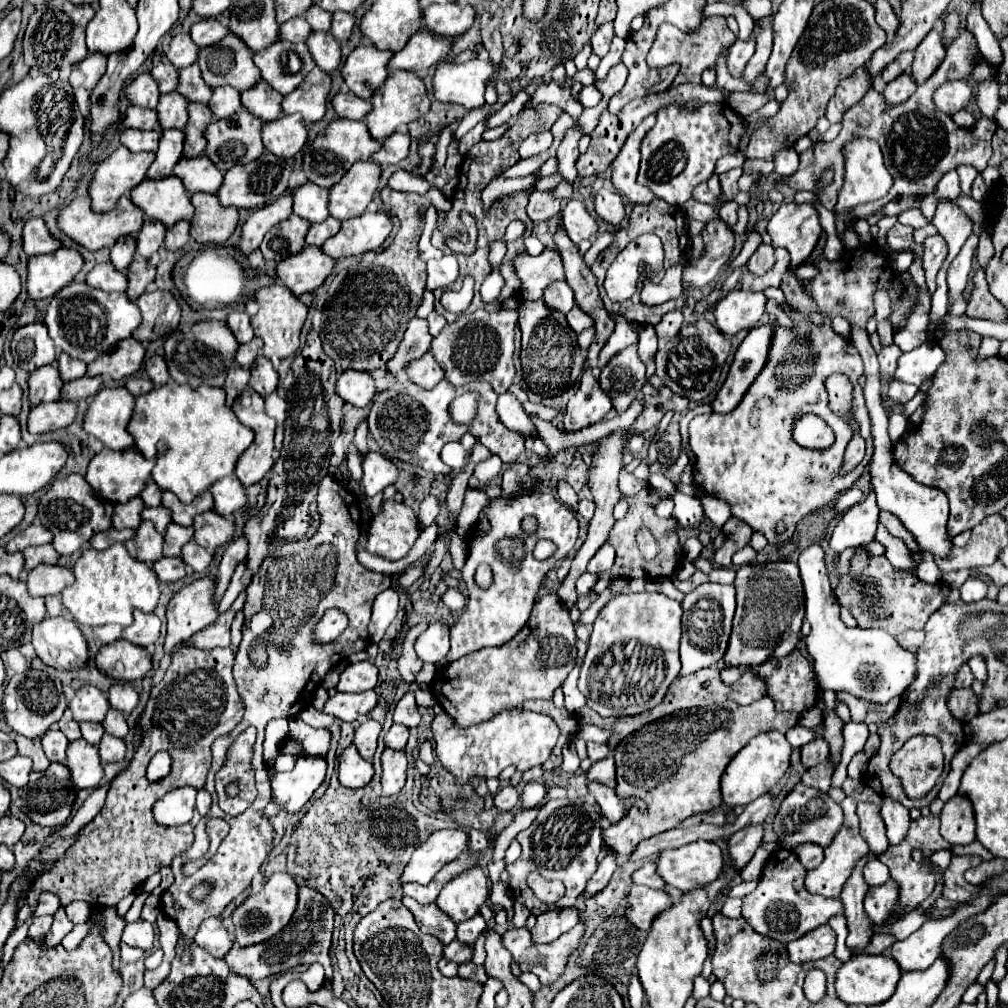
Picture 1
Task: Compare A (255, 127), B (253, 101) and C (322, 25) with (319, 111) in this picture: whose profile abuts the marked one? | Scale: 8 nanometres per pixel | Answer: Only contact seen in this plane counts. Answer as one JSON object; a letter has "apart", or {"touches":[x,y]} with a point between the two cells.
{"A":"apart","B":{"touches":[282,106]},"C":"apart"}

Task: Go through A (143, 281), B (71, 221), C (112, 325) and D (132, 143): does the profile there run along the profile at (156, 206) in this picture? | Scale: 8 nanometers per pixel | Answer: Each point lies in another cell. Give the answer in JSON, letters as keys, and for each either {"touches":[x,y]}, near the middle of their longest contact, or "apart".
{"A":"apart","B":{"touches":[137,205]},"C":"apart","D":"apart"}

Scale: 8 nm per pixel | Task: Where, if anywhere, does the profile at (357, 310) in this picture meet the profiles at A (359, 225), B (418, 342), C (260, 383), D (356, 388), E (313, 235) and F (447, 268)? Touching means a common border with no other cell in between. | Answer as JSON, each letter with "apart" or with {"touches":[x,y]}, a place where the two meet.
{"A":{"touches":[373,252]},"B":{"touches":[400,342]},"C":"apart","D":{"touches":[354,368]},"E":"apart","F":{"touches":[426,275]}}

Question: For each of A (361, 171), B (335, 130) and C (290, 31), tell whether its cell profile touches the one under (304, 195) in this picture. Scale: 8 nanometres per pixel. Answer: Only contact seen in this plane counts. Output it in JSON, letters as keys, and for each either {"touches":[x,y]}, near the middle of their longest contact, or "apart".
{"A":{"touches":[328,203]},"B":{"touches":[318,184]},"C":"apart"}

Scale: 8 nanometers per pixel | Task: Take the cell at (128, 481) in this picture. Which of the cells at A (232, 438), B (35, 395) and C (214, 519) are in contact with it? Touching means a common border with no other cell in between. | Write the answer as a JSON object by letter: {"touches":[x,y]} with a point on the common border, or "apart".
{"A":{"touches":[149,458]},"B":"apart","C":"apart"}

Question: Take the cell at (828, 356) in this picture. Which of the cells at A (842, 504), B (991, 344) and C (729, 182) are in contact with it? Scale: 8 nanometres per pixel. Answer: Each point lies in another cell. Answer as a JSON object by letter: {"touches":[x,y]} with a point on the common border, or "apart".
{"A":{"touches":[841,493]},"B":"apart","C":"apart"}

